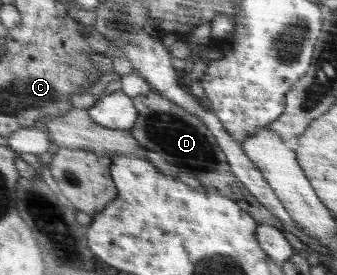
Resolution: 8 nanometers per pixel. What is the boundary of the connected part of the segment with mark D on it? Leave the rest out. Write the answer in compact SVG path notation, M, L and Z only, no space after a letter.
M153 90L132 98L132 102L138 112L138 119L129 132L140 146L160 154L166 162L198 178L204 189L210 189L217 194L227 194L228 199L239 203L261 225L274 226L284 232L282 221L258 202L242 182L238 181L214 135L195 115Z

